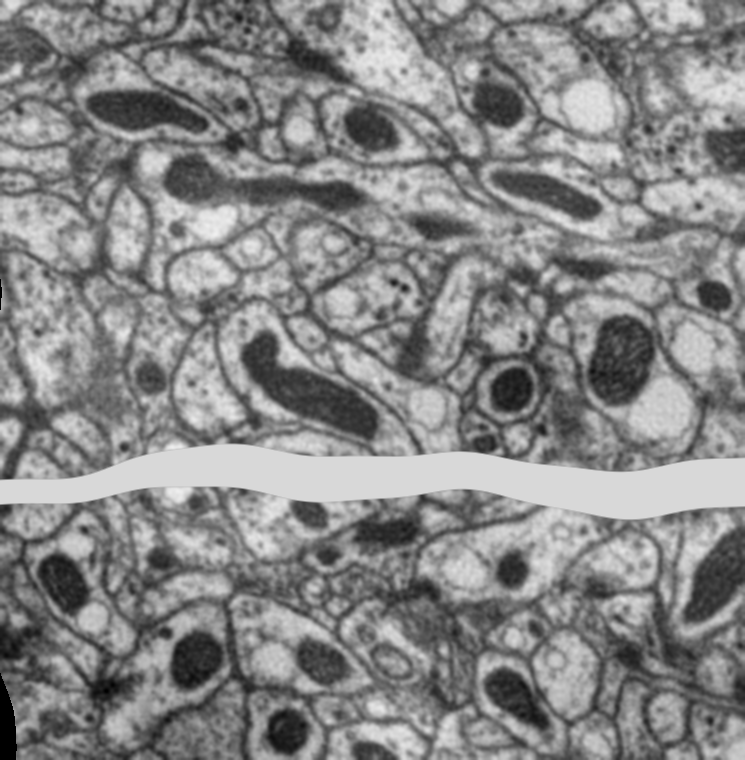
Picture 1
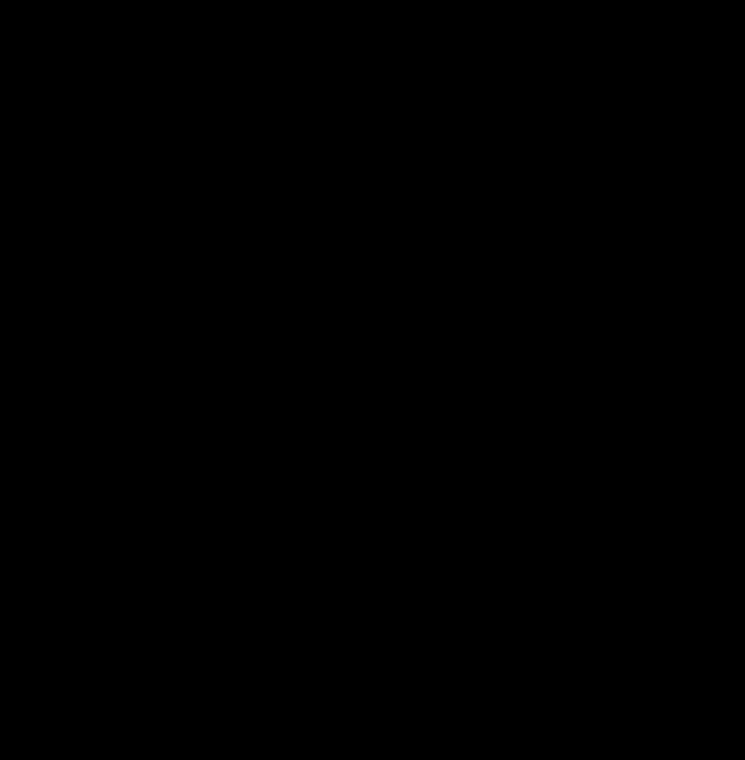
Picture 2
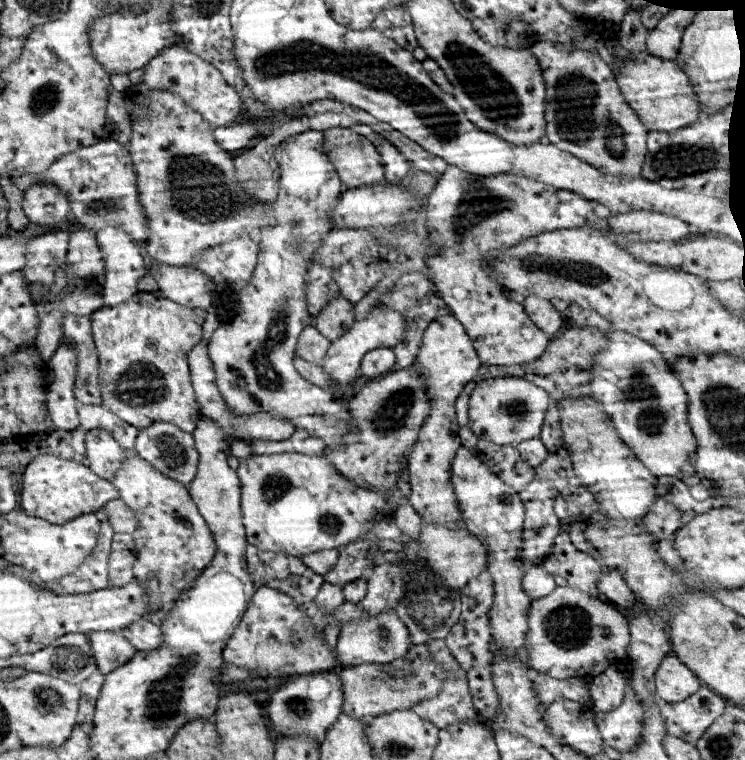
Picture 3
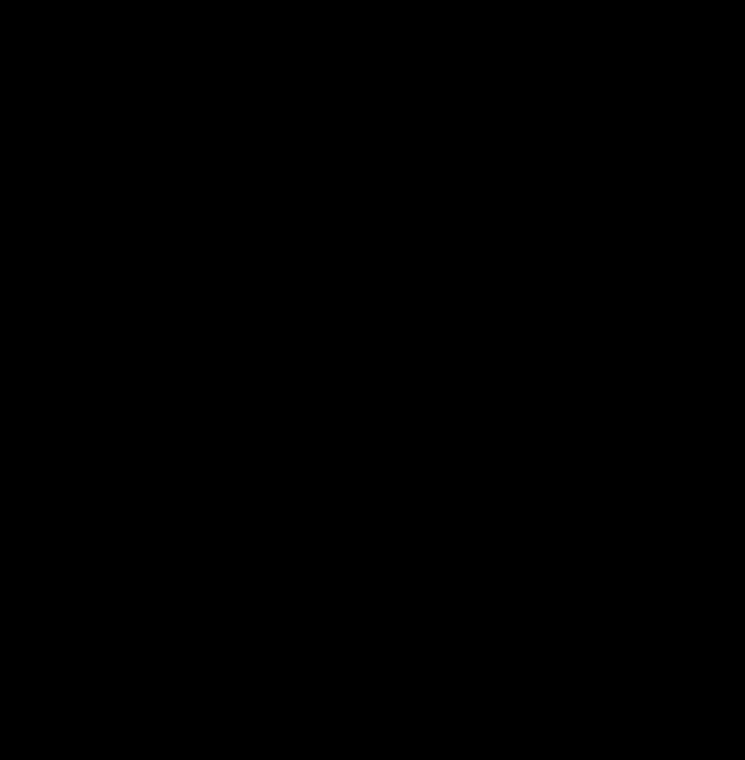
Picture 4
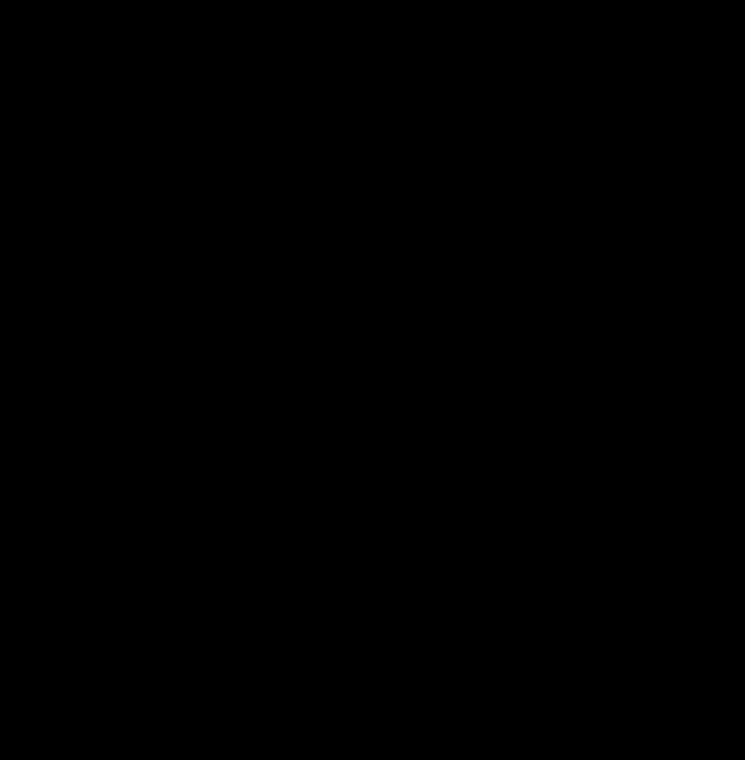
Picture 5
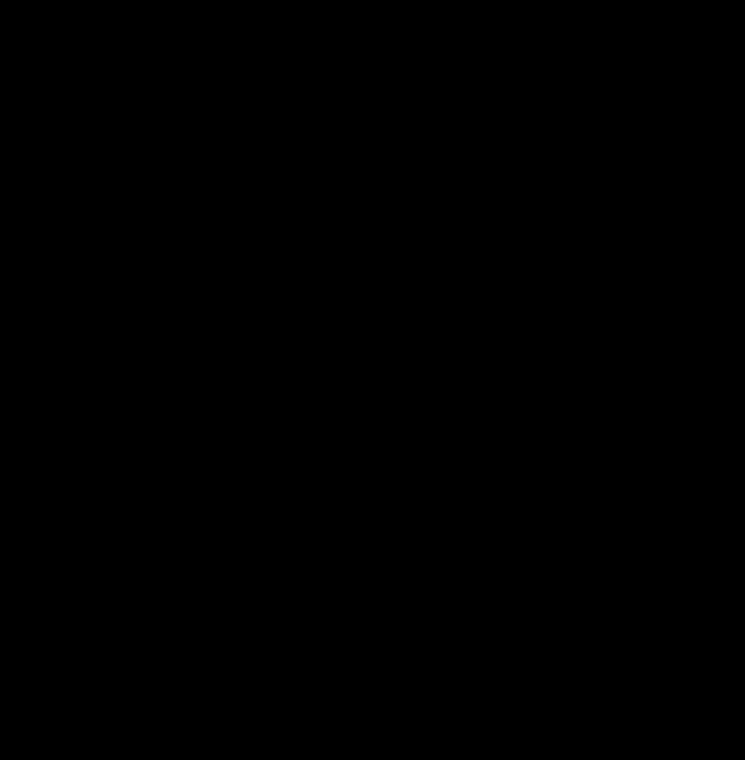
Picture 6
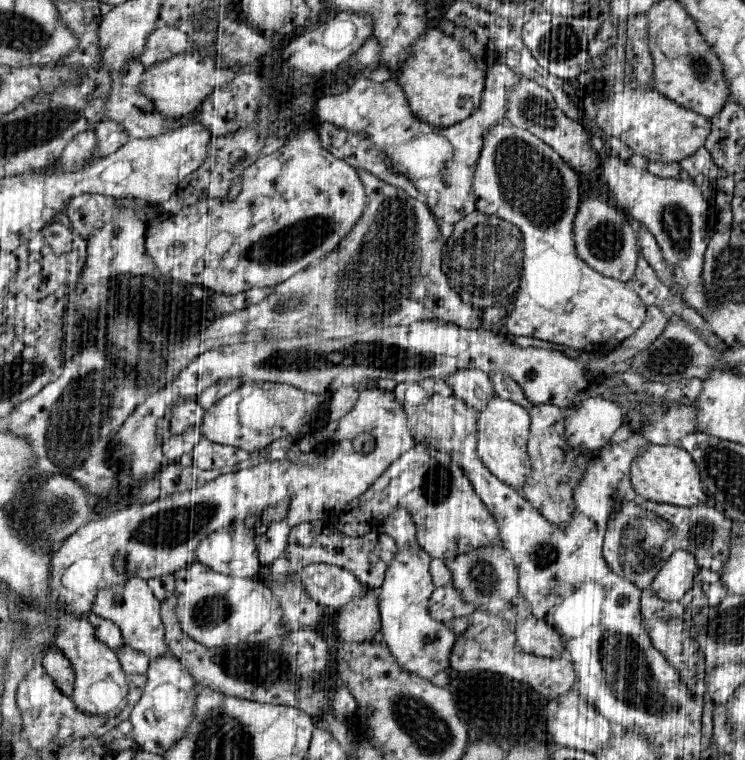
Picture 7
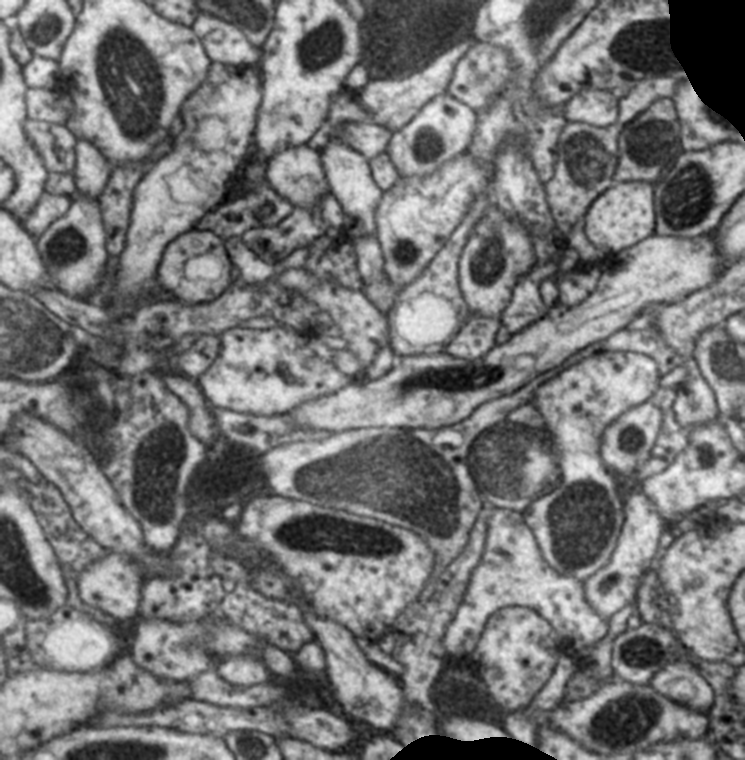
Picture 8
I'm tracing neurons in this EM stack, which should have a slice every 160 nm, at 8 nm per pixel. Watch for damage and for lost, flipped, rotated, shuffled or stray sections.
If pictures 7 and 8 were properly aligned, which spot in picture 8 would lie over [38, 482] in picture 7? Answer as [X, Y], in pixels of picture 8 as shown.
[22, 371]

